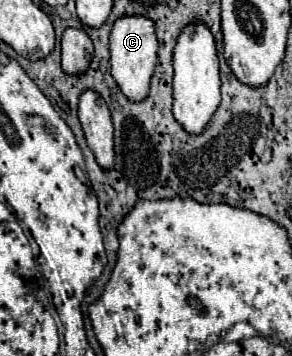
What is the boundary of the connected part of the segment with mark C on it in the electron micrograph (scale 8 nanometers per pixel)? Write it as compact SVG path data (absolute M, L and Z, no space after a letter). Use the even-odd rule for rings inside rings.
M120 16L110 30L110 54L112 54L110 58L112 76L118 82L120 90L132 102L144 100L148 96L150 76L158 60L158 38L154 20L148 16Z

